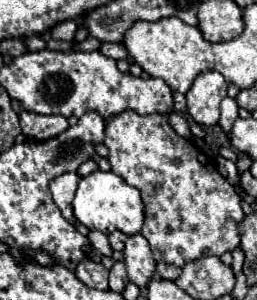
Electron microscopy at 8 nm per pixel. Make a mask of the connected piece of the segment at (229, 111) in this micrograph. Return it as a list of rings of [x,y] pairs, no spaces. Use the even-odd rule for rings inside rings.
[[[232,97],[222,99],[222,115],[220,115],[220,127],[228,131],[232,127],[232,121],[238,117],[238,105]]]

